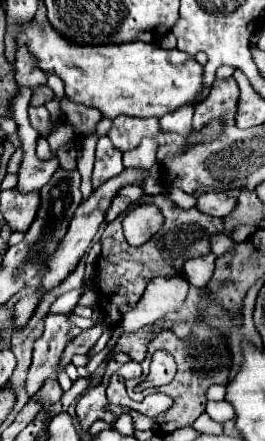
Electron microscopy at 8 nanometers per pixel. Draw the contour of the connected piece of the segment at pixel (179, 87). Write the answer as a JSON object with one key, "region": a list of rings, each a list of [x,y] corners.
{"region":[[[34,22],[18,36],[18,46],[22,44],[32,50],[44,72],[54,72],[62,78],[68,98],[102,110],[106,118],[116,118],[120,114],[162,118],[184,104],[194,104],[204,92],[204,66],[198,64],[194,56],[180,50],[164,50],[156,44],[144,42],[102,48],[74,46],[70,42],[62,42],[48,24],[46,28],[40,28]]]}

